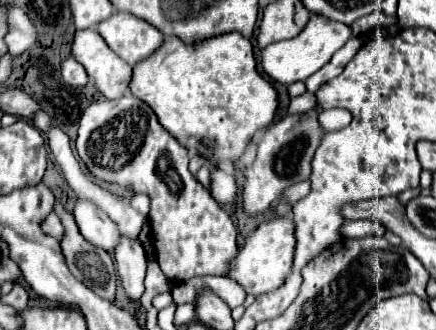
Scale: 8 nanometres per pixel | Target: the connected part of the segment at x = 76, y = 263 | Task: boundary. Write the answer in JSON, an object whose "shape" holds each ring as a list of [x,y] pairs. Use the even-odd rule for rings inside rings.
{"shape":[[[55,201],[53,211],[61,217],[61,223],[63,223],[63,229],[65,229],[65,235],[59,243],[61,243],[61,251],[63,251],[63,257],[65,257],[65,263],[67,263],[69,271],[73,273],[75,279],[79,279],[83,285],[87,285],[99,297],[103,297],[107,301],[113,301],[115,299],[115,287],[117,287],[117,271],[115,271],[113,257],[105,249],[99,249],[99,247],[91,245],[89,241],[85,241],[85,237],[77,229],[77,223],[75,223],[73,215],[67,213],[65,207],[59,201]]]}

